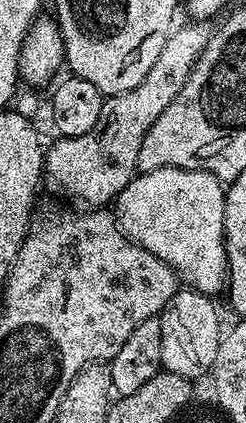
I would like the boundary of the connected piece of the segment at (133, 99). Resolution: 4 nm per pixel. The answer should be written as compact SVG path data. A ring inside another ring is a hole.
M189 21L186 24L186 27L178 26L169 32L163 53L159 53L155 65L151 65L147 77L143 77L135 89L106 98L95 126L87 129L83 137L57 137L50 147L48 144L43 155L44 174L59 190L78 199L81 205L101 209L112 204L117 194L138 174L139 149L143 149L147 129L151 129L151 125L159 121L163 109L179 97L179 89L183 89L211 34L208 22Z

